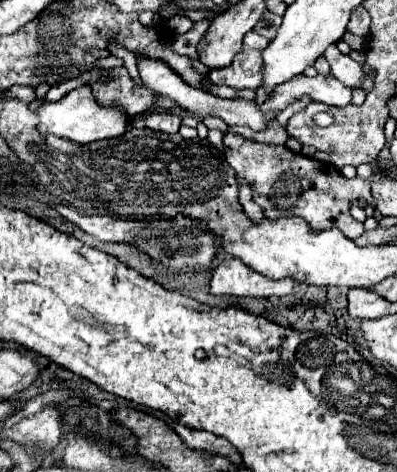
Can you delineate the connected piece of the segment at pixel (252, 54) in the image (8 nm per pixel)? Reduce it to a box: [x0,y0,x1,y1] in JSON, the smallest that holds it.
[208,32,268,90]

